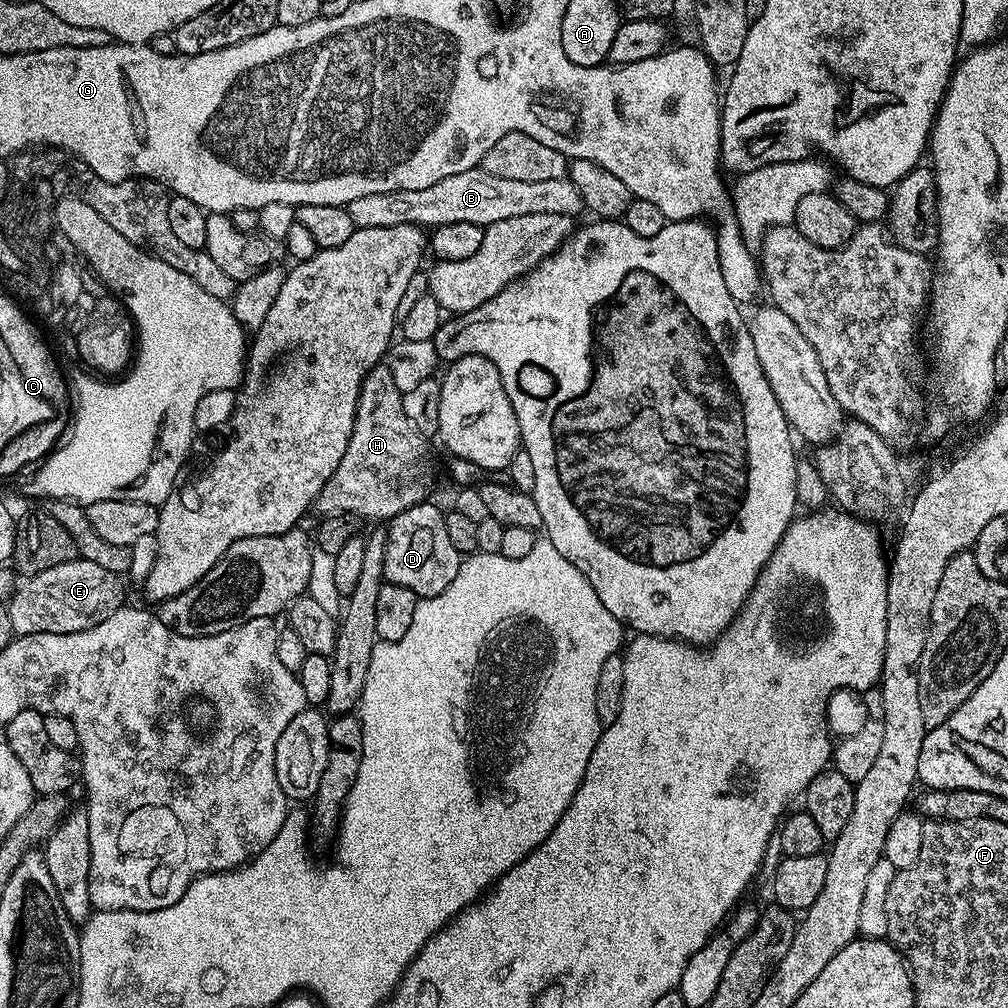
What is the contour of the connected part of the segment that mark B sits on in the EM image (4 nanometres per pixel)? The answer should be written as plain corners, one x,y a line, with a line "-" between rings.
483,166
462,170
462,174
450,174
450,178
442,178
442,182
426,186
426,190
394,190
386,194
362,194
362,198
354,198
354,202
350,202
346,207
357,228
418,224
428,230
450,222
474,222
487,226
494,222
502,222
506,218
522,218
522,214
562,214
576,218
579,217
579,212
585,211
582,194
578,194
578,186
574,186
574,182
567,176
550,178
543,182
517,182
514,178
498,178
498,174
490,174

